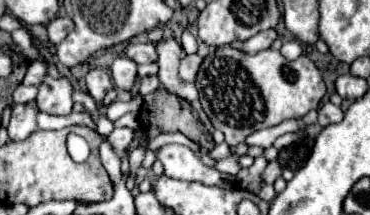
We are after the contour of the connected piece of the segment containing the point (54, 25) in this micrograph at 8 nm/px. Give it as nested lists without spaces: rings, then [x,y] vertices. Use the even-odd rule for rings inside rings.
[[[57,17],[57,19],[49,21],[49,23],[47,23],[49,41],[51,41],[53,45],[59,45],[59,43],[67,37],[67,33],[69,33],[71,29],[73,29],[73,21],[71,21],[69,17]]]

